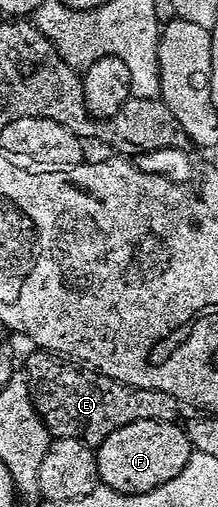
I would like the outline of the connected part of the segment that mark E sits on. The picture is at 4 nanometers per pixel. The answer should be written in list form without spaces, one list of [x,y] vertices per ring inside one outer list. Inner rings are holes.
[[[35,349],[32,352],[25,372],[27,387],[31,391],[35,412],[56,439],[76,439],[95,449],[105,437],[109,437],[109,433],[113,433],[113,429],[121,429],[121,425],[133,421],[173,423],[180,418],[181,404],[169,393],[129,387],[49,351]]]

